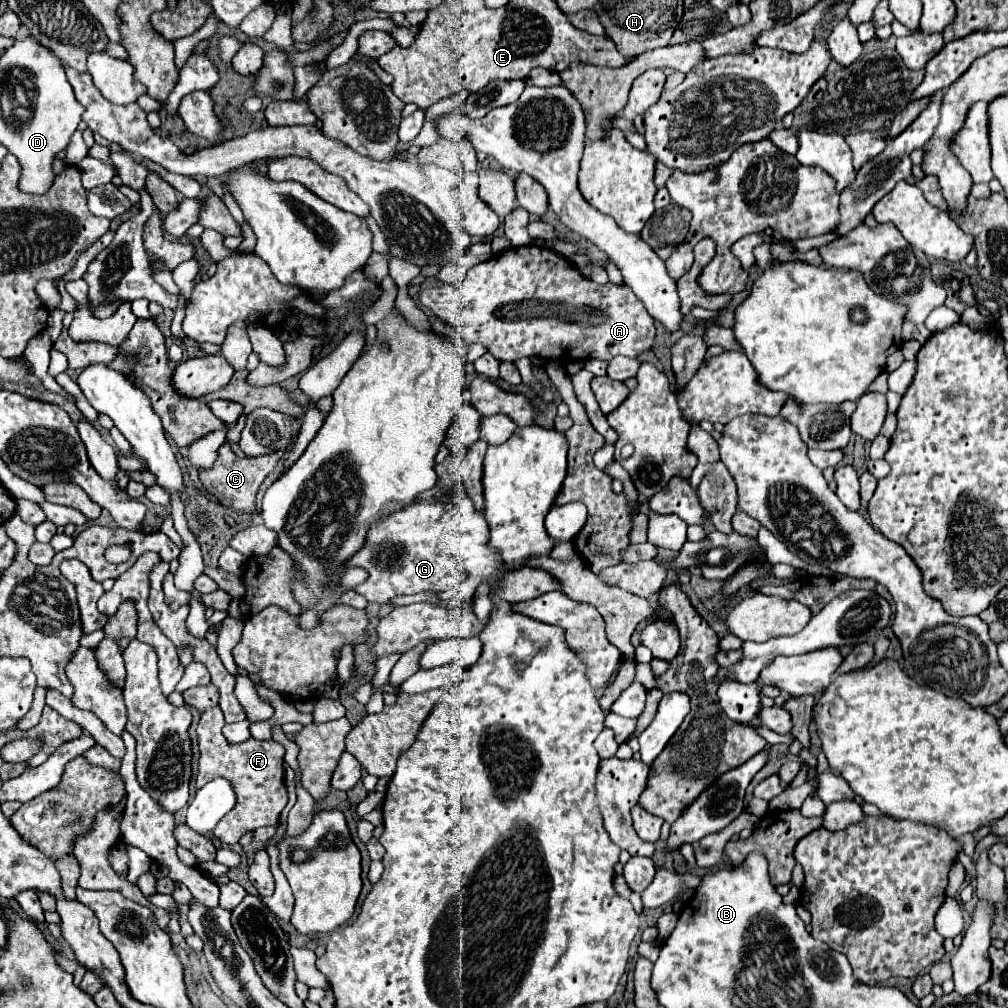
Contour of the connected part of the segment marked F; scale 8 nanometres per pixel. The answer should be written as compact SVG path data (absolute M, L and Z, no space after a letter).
M211 707L201 713L201 719L197 723L197 745L201 755L195 783L209 783L217 777L225 777L233 785L237 803L229 811L229 815L219 821L213 831L213 839L223 845L235 845L245 833L265 825L275 825L279 821L279 813L287 805L287 789L283 783L285 749L273 739L257 741L251 737L243 743L229 743L221 733L221 725L225 725L225 719L219 707Z

